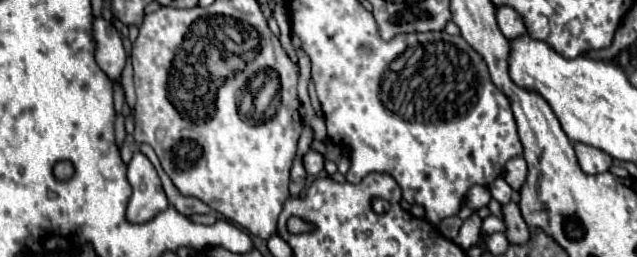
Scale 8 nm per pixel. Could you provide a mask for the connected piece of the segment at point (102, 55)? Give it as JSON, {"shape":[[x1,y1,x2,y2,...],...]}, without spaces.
{"shape":[[94,19,96,39,96,61,112,83,120,83,120,73,126,63,126,51,118,31,106,19]]}

